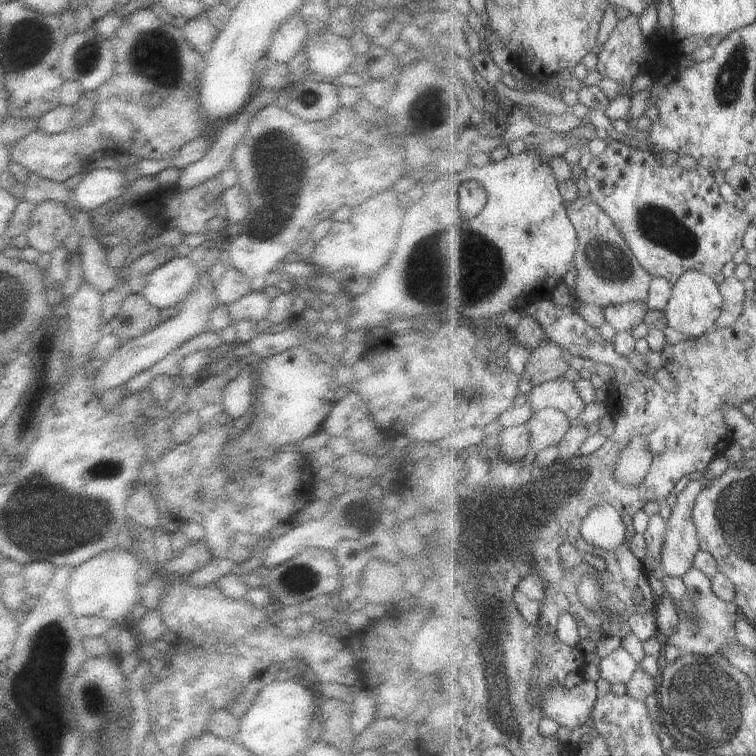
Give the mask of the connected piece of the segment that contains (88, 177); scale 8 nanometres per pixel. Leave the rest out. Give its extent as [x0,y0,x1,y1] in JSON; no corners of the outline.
[71,168,129,212]

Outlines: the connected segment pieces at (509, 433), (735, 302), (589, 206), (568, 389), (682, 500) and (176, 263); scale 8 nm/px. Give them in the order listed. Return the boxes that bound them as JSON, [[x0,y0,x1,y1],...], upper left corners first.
[[495,425,532,460],[715,276,748,329],[567,194,654,307],[524,377,587,421],[662,476,711,577],[140,254,198,311]]

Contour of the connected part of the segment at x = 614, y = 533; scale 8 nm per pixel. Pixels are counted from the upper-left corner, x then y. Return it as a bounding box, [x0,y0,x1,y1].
[580,504,628,551]

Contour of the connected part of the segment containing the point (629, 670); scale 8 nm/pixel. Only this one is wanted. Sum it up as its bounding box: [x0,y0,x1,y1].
[598,647,640,684]

